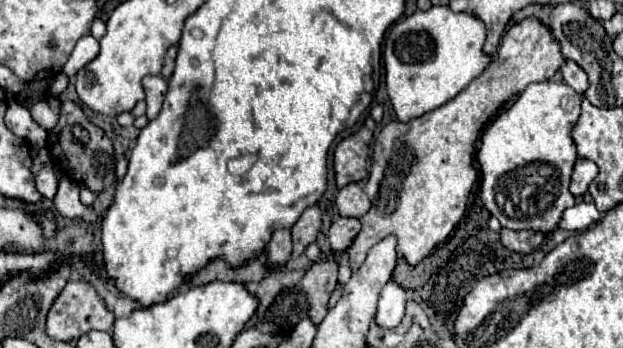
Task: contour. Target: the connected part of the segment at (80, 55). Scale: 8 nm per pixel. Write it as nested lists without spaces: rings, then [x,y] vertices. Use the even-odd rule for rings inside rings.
[[[85,36],[77,42],[69,62],[63,66],[63,72],[73,78],[85,64],[89,64],[93,58],[97,58],[99,54],[99,42],[93,38],[93,36]]]

